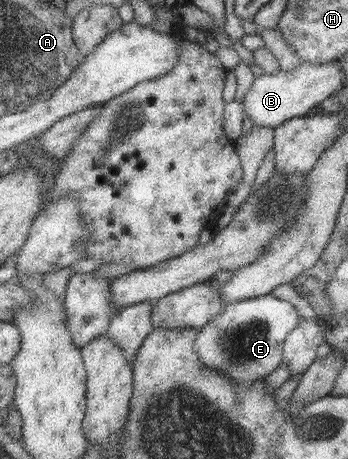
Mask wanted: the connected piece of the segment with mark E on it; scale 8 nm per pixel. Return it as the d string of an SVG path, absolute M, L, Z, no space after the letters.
M270 294L238 300L225 306L222 313L198 330L192 349L200 362L212 370L220 370L243 387L267 374L283 360L283 343L298 324L298 312Z

